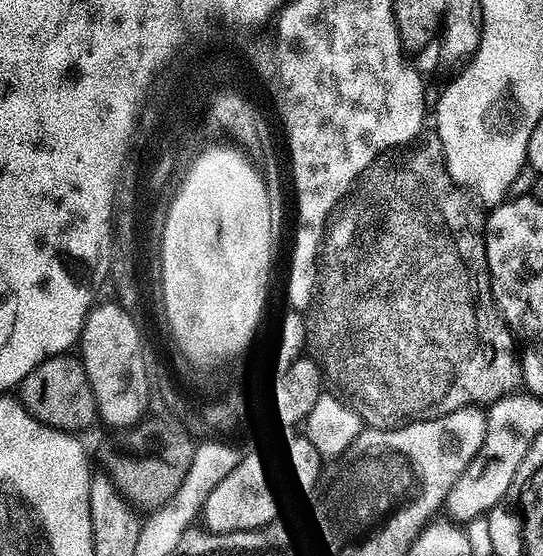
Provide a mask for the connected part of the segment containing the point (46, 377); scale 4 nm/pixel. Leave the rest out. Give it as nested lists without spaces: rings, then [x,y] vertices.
[[[74,354],[49,356],[44,362],[40,362],[23,378],[20,391],[21,402],[30,411],[30,415],[47,428],[55,428],[63,434],[82,434],[98,416],[94,391],[81,359]]]

